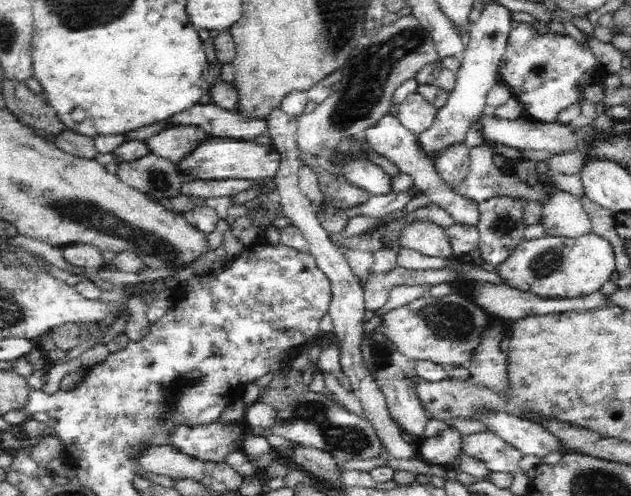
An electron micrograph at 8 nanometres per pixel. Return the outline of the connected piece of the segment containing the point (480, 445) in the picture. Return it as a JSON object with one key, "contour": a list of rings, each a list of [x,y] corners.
{"contour":[[[491,431],[462,437],[462,450],[485,462],[491,472],[515,472],[524,454]]]}

